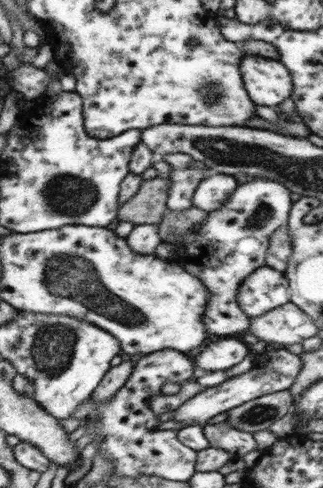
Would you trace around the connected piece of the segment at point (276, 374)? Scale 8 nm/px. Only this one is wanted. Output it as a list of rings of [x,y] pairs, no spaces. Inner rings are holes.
[[[280,347],[280,351],[266,353],[266,359],[260,363],[260,367],[254,367],[248,373],[232,377],[232,379],[224,381],[220,385],[204,388],[204,390],[197,393],[194,397],[182,403],[173,411],[174,417],[172,417],[172,421],[181,423],[184,427],[204,427],[218,413],[227,412],[257,397],[289,389],[294,381],[296,381],[296,377],[298,377],[300,371],[302,371],[302,358],[286,350],[285,347]]]

